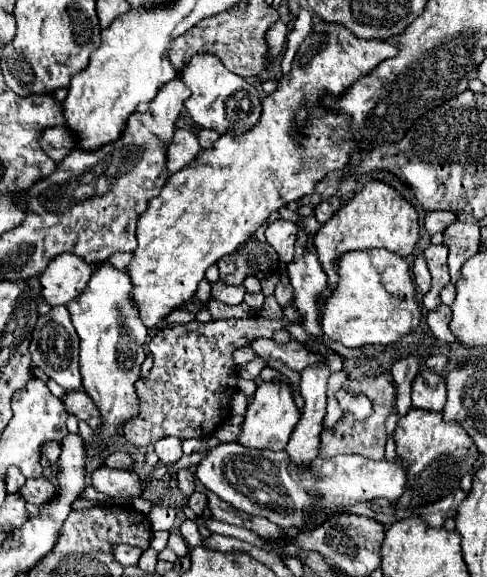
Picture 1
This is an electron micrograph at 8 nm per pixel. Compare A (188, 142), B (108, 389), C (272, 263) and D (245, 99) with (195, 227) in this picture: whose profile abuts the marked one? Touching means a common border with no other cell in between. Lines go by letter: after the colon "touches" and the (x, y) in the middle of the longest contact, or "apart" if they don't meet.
A: touches (188, 163)
B: touches (134, 301)
C: touches (226, 255)
D: touches (252, 127)

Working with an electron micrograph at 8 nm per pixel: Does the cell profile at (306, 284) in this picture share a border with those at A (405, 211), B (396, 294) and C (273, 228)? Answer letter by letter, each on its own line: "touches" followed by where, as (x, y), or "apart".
A: touches (323, 271)
B: touches (321, 317)
C: touches (296, 246)

